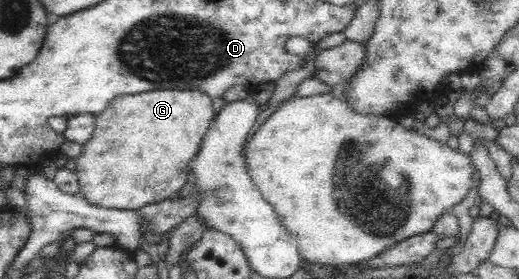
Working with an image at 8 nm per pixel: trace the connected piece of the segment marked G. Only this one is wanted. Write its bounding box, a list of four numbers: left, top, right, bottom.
[75,90,214,210]

